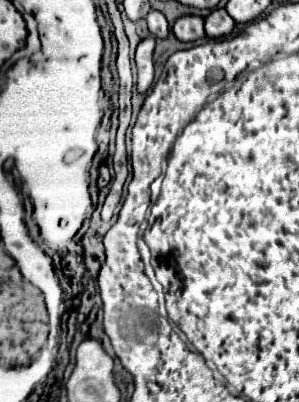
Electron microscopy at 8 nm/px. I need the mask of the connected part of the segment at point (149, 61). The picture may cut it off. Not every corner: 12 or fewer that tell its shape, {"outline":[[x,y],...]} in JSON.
{"outline":[[155,39],[137,45],[137,93],[147,93],[153,83]]}

